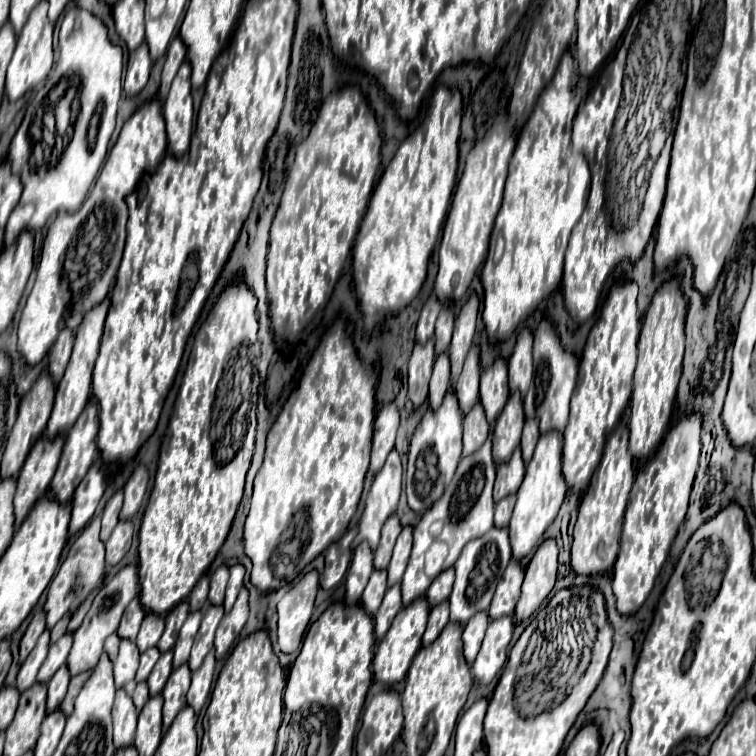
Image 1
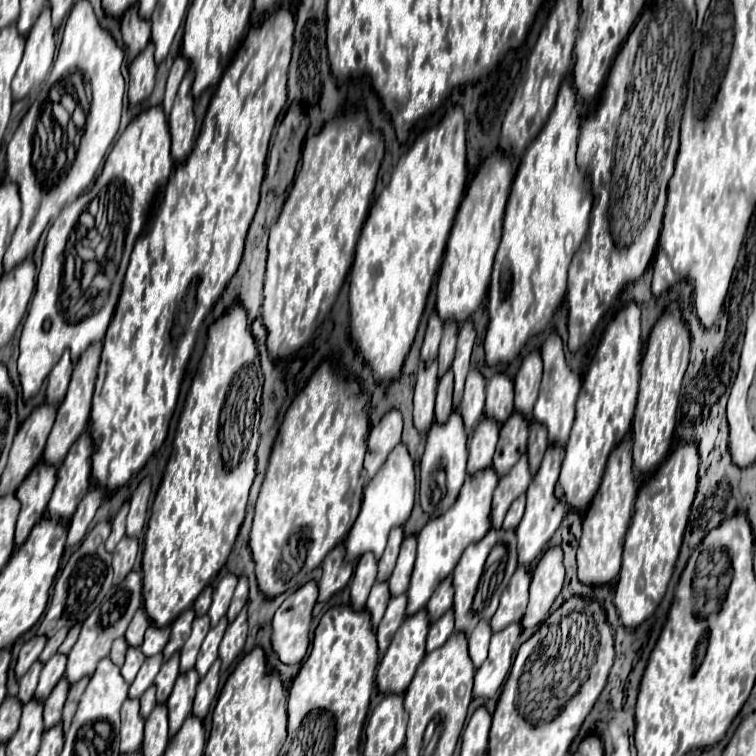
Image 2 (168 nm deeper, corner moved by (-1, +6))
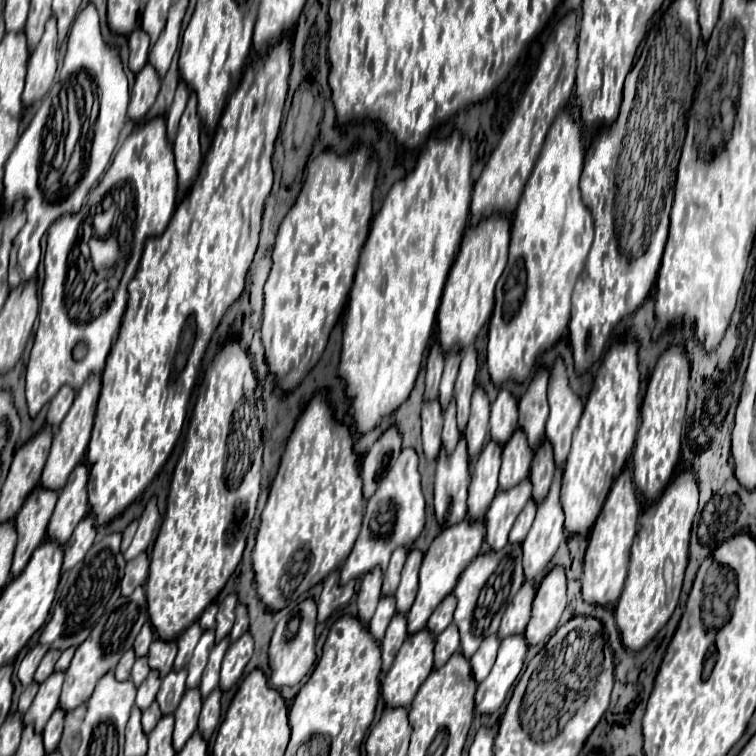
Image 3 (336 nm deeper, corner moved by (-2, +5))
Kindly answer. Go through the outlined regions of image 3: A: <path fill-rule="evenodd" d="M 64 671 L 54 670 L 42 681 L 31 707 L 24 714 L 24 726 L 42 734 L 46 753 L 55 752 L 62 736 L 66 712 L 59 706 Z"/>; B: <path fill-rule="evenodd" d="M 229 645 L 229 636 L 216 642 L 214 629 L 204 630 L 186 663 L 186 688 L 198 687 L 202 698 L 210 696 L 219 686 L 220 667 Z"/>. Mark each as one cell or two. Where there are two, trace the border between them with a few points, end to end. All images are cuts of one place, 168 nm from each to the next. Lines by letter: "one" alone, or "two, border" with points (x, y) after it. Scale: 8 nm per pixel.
A: two, border (58, 705), (44, 724), (42, 733)
B: two, border (216, 642), (208, 654), (198, 686)

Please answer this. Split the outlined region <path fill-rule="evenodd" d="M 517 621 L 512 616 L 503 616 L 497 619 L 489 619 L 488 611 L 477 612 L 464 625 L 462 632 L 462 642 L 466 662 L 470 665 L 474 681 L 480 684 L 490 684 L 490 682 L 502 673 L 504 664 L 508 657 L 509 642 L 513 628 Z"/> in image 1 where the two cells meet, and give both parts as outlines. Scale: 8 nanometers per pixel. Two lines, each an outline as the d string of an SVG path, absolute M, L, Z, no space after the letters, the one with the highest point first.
M479 611L471 616L471 619L464 625L462 642L468 665L473 665L473 661L477 657L489 620L488 611Z
M512 616L490 619L480 650L470 665L474 681L480 684L490 682L502 673L508 657L509 642L517 621Z

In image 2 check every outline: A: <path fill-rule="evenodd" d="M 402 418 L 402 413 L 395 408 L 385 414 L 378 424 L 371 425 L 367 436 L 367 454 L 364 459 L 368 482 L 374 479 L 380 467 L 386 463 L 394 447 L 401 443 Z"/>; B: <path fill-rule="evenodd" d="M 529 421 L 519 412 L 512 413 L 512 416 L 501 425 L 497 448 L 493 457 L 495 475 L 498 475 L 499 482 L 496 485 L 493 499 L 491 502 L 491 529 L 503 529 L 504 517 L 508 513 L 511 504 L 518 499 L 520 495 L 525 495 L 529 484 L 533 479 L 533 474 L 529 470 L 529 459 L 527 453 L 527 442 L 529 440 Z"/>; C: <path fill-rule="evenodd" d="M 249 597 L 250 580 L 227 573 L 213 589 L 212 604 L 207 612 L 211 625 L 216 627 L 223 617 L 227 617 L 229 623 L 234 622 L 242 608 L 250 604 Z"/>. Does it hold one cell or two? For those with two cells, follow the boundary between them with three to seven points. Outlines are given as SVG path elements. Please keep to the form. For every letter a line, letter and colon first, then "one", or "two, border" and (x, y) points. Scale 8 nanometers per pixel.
A: one
B: two, border (525, 454), (507, 474), (499, 478)
C: two, border (239, 577), (226, 612), (227, 616)

